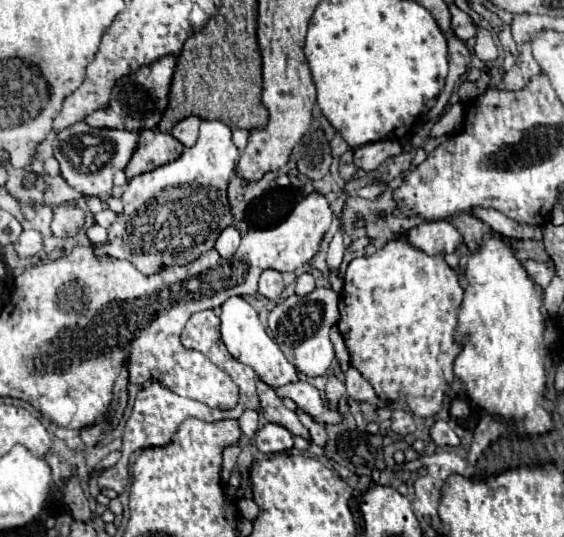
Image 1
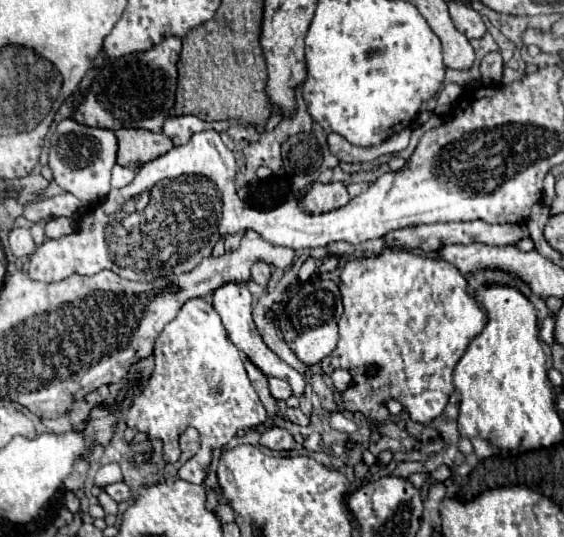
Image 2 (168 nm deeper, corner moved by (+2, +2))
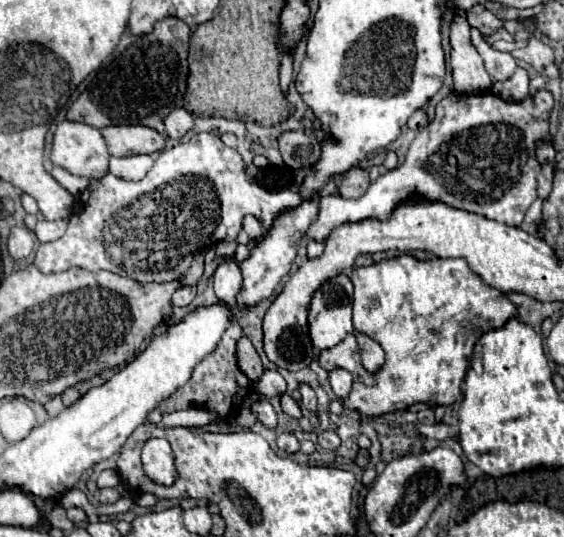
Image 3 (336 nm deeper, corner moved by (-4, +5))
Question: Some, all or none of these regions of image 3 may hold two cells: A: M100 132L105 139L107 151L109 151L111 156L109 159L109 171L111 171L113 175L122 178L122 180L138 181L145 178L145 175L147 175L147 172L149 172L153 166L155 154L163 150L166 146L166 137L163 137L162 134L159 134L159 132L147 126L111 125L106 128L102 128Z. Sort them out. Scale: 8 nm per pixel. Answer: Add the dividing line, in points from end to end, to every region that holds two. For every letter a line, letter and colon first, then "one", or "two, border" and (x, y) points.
A: two, border (154, 156), (147, 153), (136, 153), (111, 157)

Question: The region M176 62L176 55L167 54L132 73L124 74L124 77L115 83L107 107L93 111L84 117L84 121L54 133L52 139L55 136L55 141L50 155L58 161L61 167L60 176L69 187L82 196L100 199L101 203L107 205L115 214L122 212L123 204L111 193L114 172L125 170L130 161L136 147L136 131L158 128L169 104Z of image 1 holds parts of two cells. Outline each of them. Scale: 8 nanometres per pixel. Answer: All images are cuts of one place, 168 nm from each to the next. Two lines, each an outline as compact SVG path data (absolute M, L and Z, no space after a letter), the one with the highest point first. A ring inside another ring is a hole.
M167 54L149 65L132 71L132 73L124 74L124 77L119 78L115 83L107 107L87 114L87 117L84 117L84 123L95 128L120 129L132 132L141 129L156 130L169 104L169 93L176 62L176 55Z
M81 121L54 133L52 139L54 136L53 151L50 155L58 161L61 167L60 176L67 185L82 196L100 199L101 203L107 205L112 212L120 214L123 204L111 193L114 186L114 172L125 170L125 166L130 161L136 147L136 132L95 128Z

